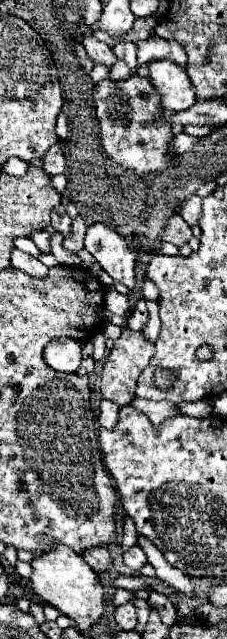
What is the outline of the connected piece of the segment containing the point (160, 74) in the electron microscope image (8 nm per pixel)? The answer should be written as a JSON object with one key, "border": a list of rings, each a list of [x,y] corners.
{"border":[[[153,61],[149,67],[149,79],[161,97],[161,107],[165,111],[185,111],[197,99],[189,83],[185,69],[177,67],[173,61]]]}

